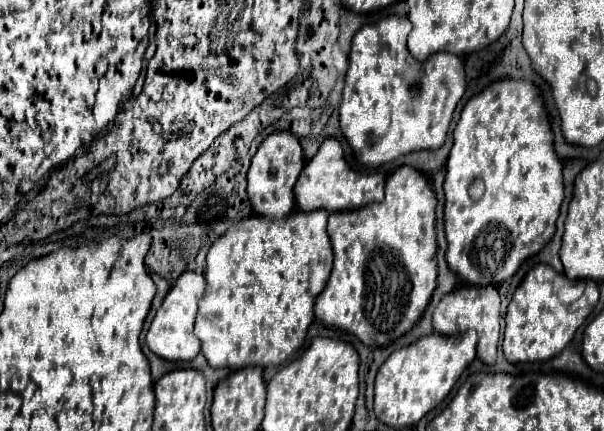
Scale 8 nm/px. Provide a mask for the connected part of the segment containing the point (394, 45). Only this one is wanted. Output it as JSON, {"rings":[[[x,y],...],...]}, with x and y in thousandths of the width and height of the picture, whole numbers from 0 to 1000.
{"rings":[[[642,39],[623,58],[599,63],[583,90],[583,118],[576,132],[573,193],[563,239],[563,299],[579,332],[589,369],[603,383],[632,383],[682,350],[732,341],[748,281],[748,262],[768,220],[772,188],[765,137],[748,123],[722,123],[705,137],[709,151],[689,142],[672,114],[672,86],[679,67],[682,53],[675,44]]]}

